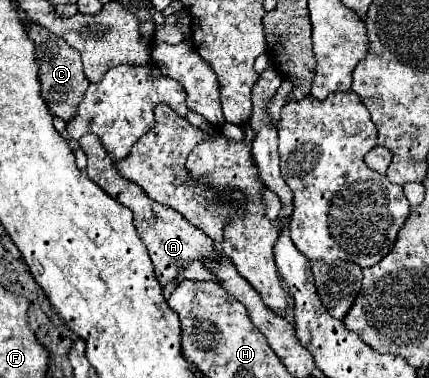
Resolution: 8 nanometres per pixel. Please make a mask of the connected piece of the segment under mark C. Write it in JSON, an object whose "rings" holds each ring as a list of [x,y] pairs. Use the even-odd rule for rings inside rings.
{"rings":[[[31,24],[29,26],[29,36],[35,42],[37,60],[39,60],[39,66],[41,66],[41,70],[39,70],[41,94],[43,94],[51,114],[63,118],[65,122],[69,122],[75,116],[77,106],[81,104],[81,100],[85,96],[85,90],[89,86],[89,80],[83,74],[81,56],[65,40],[61,40],[59,36],[53,36],[47,28],[43,28],[39,24]]]}

